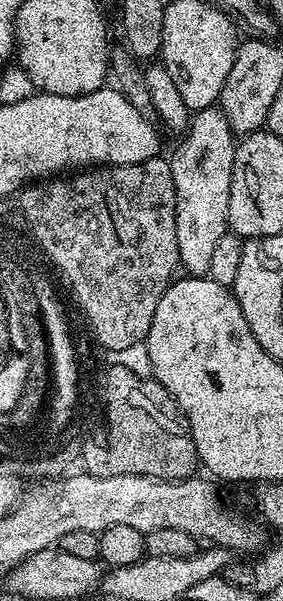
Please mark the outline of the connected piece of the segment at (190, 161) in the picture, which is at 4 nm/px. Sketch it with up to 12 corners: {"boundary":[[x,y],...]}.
{"boundary":[[213,106],[169,155],[179,265],[207,275],[229,233],[237,135]]}

